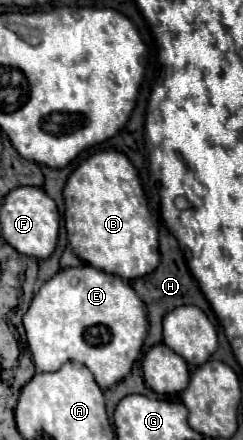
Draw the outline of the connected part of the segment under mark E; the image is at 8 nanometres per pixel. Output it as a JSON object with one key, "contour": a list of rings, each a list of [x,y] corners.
{"contour":[[[92,265],[62,269],[52,279],[48,279],[34,295],[26,315],[22,317],[22,323],[32,361],[40,371],[58,371],[66,361],[78,361],[92,371],[100,389],[110,389],[112,385],[120,383],[124,377],[130,375],[132,365],[138,359],[144,339],[148,335],[148,317],[144,301],[134,293],[130,283],[122,281],[116,275],[108,275]]]}

